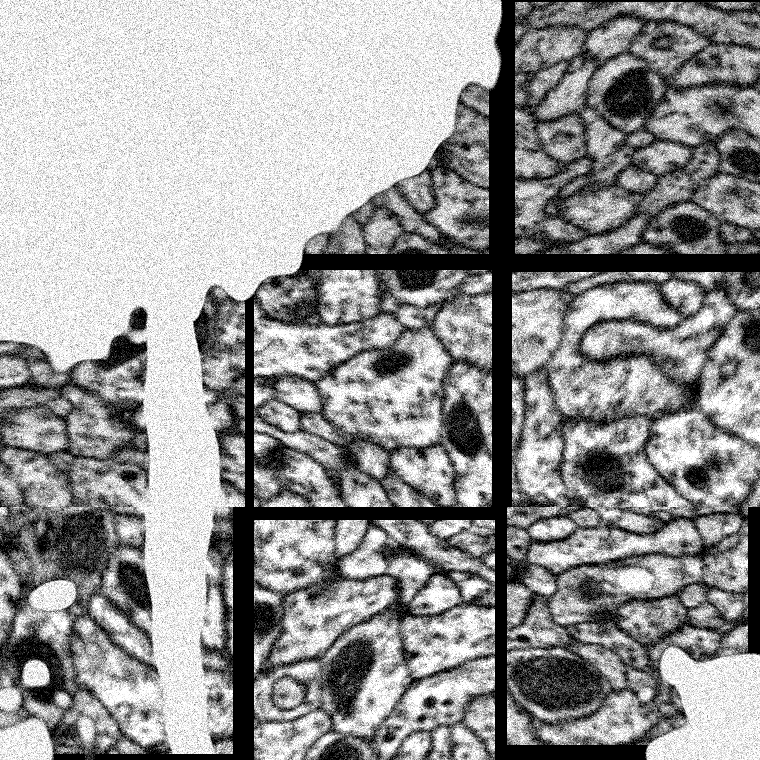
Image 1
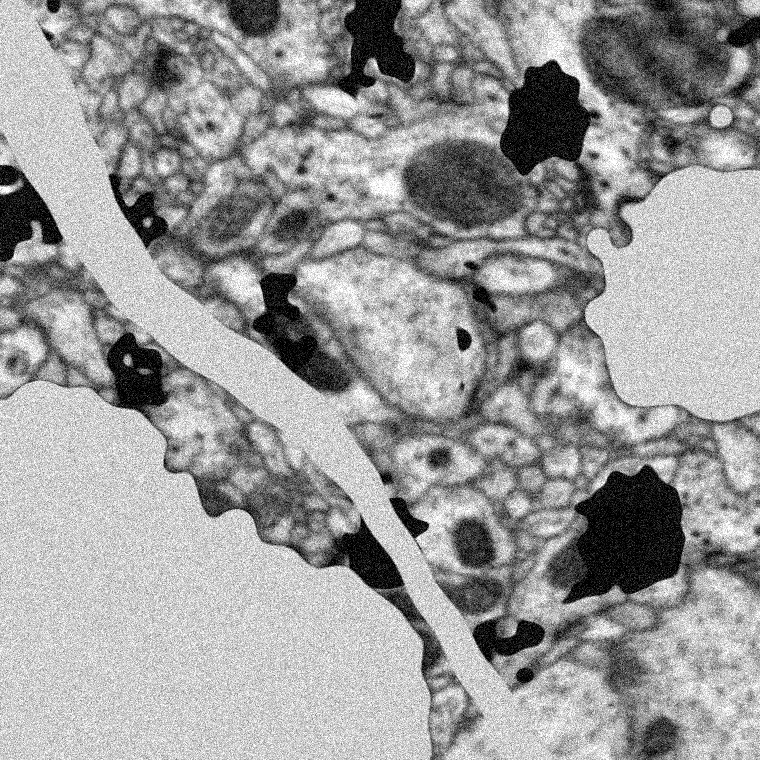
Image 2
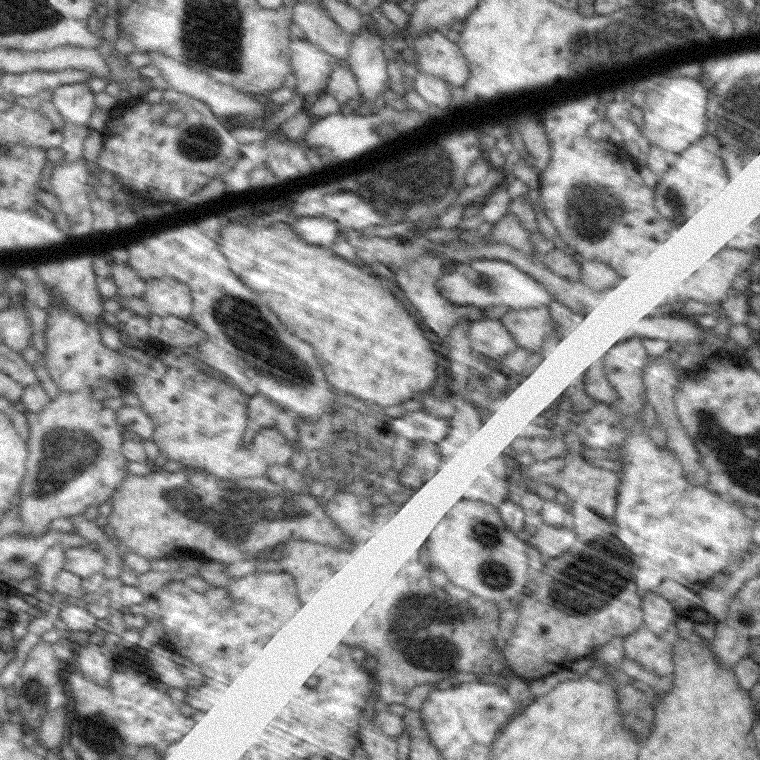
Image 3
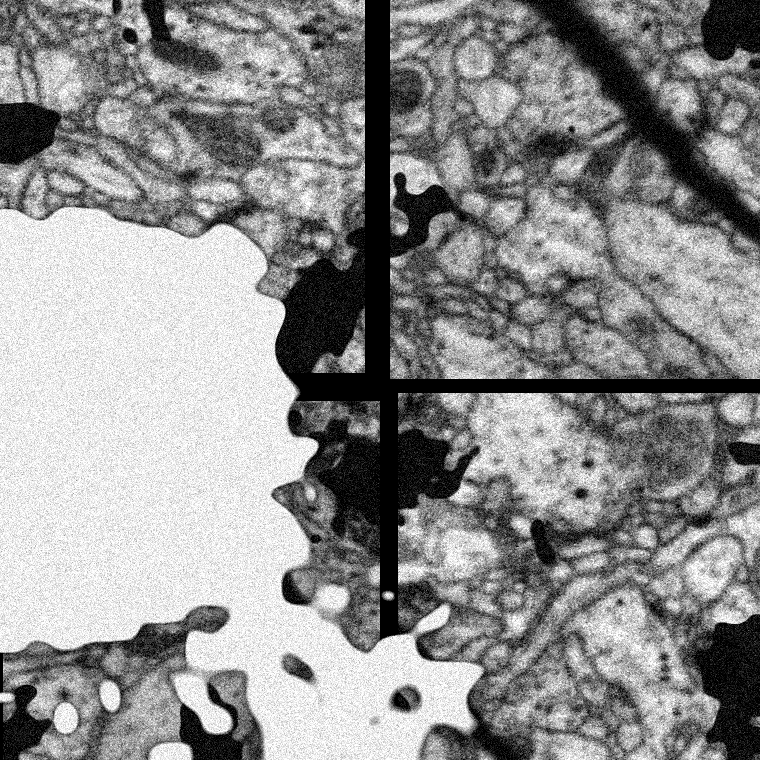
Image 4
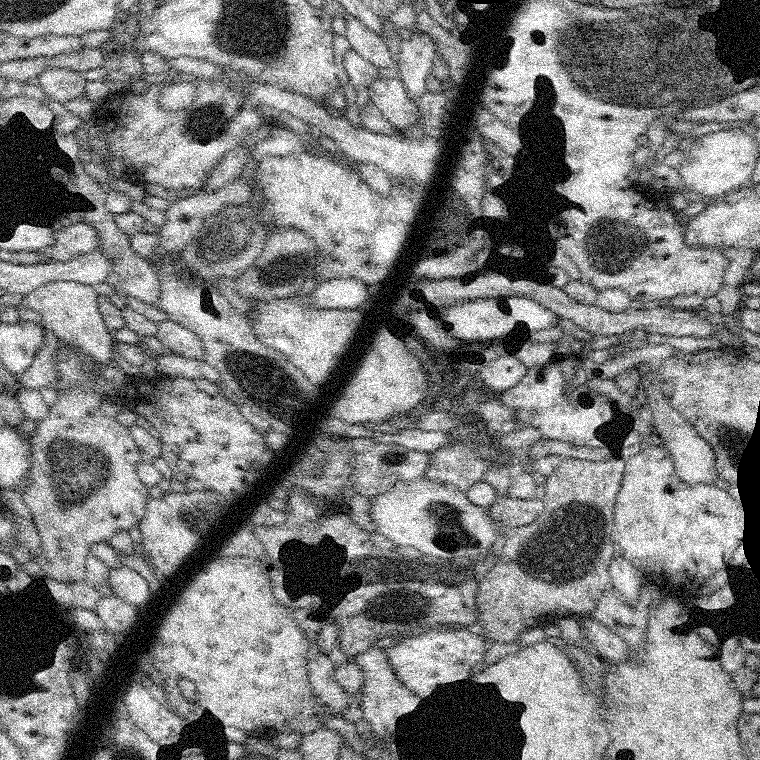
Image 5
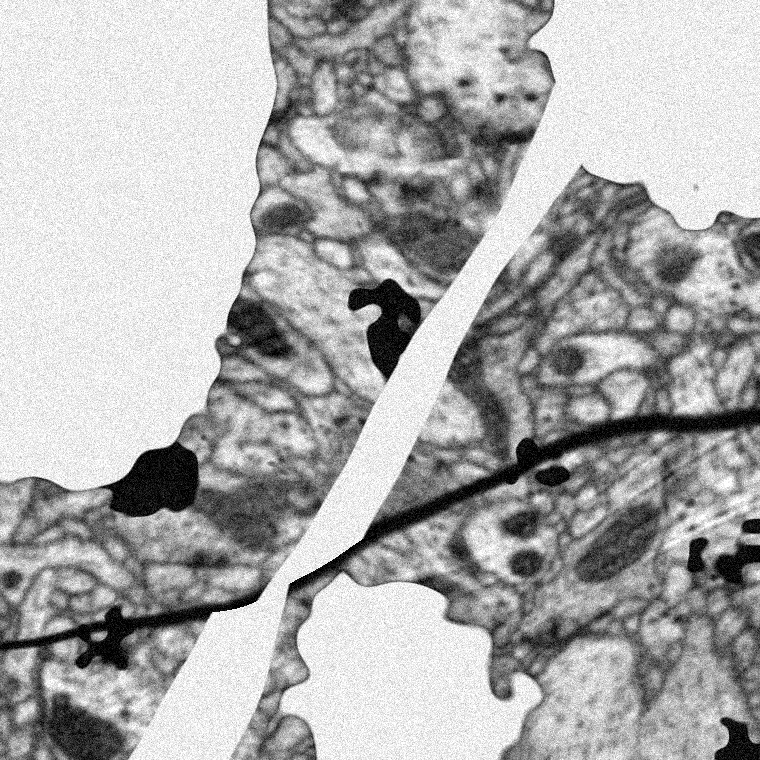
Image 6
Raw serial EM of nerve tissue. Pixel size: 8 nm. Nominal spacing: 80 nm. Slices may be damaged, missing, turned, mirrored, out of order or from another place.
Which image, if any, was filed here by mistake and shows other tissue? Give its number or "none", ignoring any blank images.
1

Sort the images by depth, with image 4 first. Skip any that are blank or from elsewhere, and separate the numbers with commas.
4, 6, 3, 5, 2

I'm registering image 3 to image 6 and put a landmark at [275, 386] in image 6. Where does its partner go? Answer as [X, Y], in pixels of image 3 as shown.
[262, 399]

